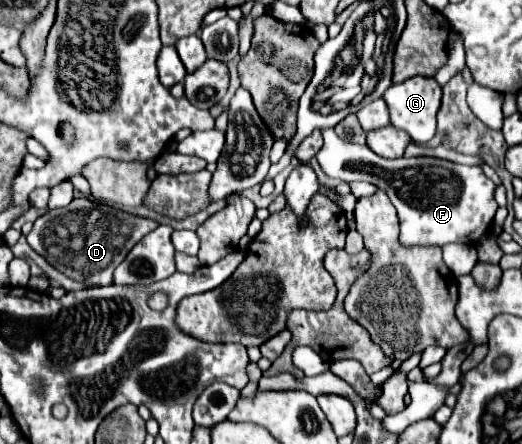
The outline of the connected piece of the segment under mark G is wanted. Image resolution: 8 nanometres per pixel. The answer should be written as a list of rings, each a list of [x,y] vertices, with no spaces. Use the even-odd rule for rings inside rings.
[[[413,76],[401,84],[393,84],[383,94],[383,100],[387,102],[393,128],[407,132],[415,144],[425,144],[427,140],[433,138],[435,124],[437,124],[435,116],[437,116],[437,110],[441,104],[441,86],[435,82],[435,78]]]

